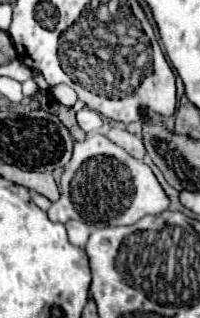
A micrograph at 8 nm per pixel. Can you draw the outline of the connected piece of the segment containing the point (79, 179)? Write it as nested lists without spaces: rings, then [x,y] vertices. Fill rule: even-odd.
[[[95,132],[95,134],[87,134],[87,138],[83,142],[75,144],[73,158],[61,176],[61,198],[51,204],[49,218],[53,222],[63,222],[63,224],[67,220],[81,220],[89,226],[91,224],[93,226],[107,226],[107,224],[109,226],[129,226],[147,214],[157,216],[157,214],[165,212],[167,208],[169,208],[169,198],[167,198],[165,190],[161,188],[161,184],[157,182],[151,168],[147,164],[143,164],[141,160],[129,156],[123,148],[113,144],[107,136]]]

